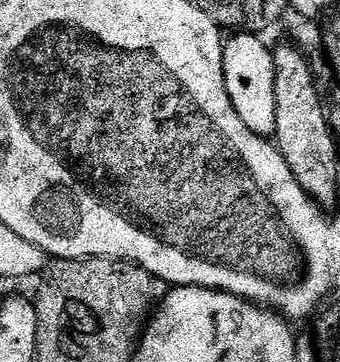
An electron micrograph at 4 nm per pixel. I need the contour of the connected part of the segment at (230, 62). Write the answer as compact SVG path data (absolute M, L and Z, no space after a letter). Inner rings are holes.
M241 32L222 47L224 80L228 96L244 124L252 132L263 136L273 135L276 128L276 78L271 47L261 42L254 32Z

